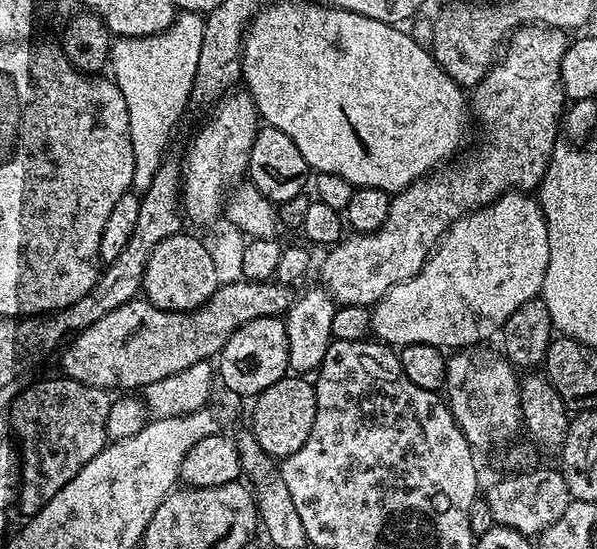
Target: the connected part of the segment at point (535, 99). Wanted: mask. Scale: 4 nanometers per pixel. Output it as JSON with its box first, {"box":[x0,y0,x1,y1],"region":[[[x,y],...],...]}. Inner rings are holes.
{"box":[320,24,568,307],"region":[[[527,24],[511,33],[508,45],[490,71],[473,87],[468,98],[473,117],[475,114],[482,125],[482,139],[474,155],[463,153],[462,162],[451,161],[437,170],[431,170],[426,177],[418,178],[407,190],[399,190],[391,197],[388,220],[384,220],[382,227],[374,234],[351,233],[325,251],[320,282],[338,306],[373,307],[396,284],[415,278],[422,271],[423,264],[429,260],[444,235],[464,215],[489,206],[502,194],[534,192],[541,187],[546,166],[559,141],[563,113],[568,106],[560,76],[560,64],[567,45],[567,31],[556,30],[552,26]]]}

